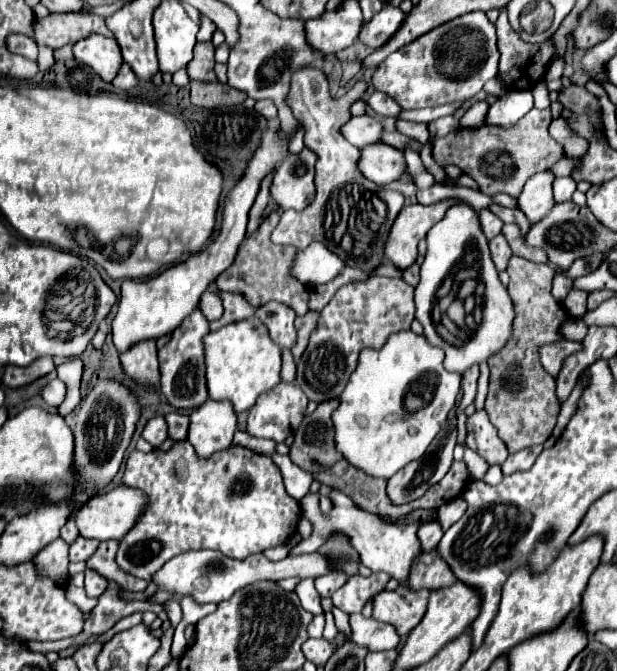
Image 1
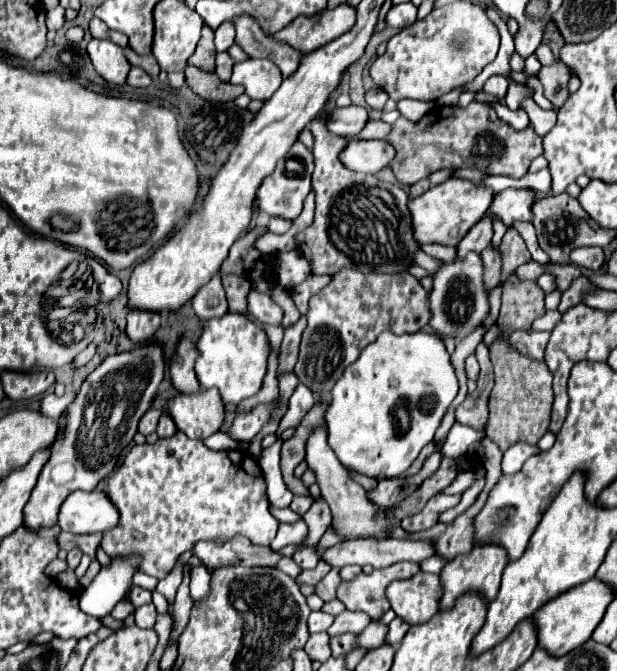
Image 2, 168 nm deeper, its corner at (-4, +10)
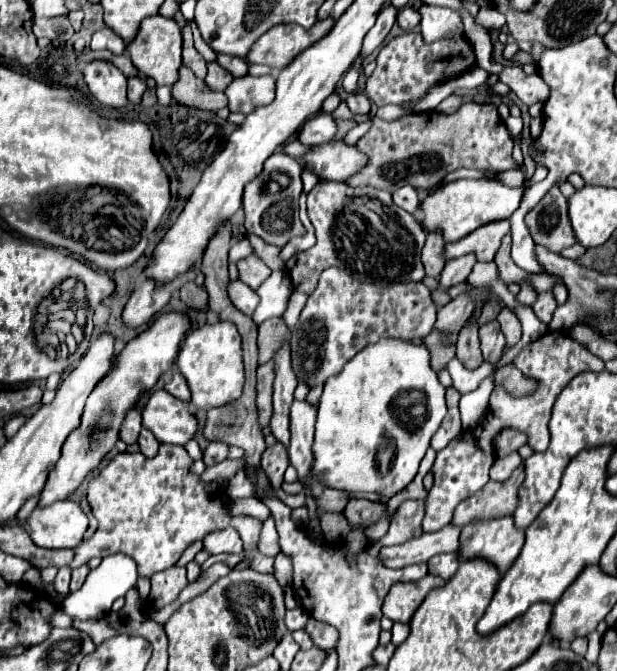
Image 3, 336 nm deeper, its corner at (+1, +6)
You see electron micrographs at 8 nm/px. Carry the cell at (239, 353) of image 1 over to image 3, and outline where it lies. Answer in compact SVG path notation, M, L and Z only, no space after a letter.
M213 323L213 325L201 325L193 329L177 355L177 369L185 377L189 391L191 391L191 403L197 409L209 409L209 407L221 407L239 393L243 393L243 361L241 361L241 337L237 333L237 327L233 323Z

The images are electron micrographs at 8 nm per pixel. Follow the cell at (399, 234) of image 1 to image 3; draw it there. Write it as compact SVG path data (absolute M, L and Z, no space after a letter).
M469 179L451 181L423 199L423 205L421 205L421 211L425 215L423 227L427 231L443 229L445 241L459 241L459 237L465 237L467 233L473 233L475 229L487 223L509 219L513 211L519 207L523 193L525 193L525 187L509 187L497 179L493 181L469 181Z

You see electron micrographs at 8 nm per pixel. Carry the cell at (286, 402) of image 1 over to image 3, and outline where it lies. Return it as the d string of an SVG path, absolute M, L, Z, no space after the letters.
M209 443L207 449L203 451L203 461L207 467L215 465L215 463L221 463L225 457L227 457L227 445L225 443Z

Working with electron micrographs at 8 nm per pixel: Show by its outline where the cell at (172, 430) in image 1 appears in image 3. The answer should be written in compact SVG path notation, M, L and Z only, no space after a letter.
M141 429L139 439L137 439L137 445L139 445L139 451L141 451L145 457L155 457L155 455L157 455L159 443L155 441L155 435L153 435L149 429Z

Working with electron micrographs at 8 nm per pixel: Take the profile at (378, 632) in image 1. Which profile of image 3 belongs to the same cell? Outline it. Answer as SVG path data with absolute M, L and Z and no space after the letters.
M395 623L393 629L391 629L391 633L393 633L393 643L399 645L399 643L403 643L403 641L407 639L407 635L409 635L409 625L407 625L407 623Z

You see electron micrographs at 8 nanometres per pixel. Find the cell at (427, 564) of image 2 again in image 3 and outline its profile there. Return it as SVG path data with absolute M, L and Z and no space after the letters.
M455 553L435 555L435 557L429 561L429 573L435 573L435 575L443 577L445 581L457 571L457 567L459 567L459 555L455 555Z

